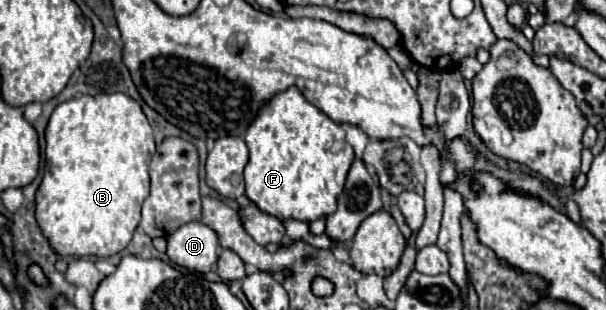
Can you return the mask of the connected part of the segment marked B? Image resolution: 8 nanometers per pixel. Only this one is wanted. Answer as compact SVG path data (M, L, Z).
M122 94L76 96L58 104L48 120L46 132L46 172L36 190L36 222L58 256L98 256L108 258L128 246L140 222L140 206L148 196L148 162L156 152L152 126L140 104Z

